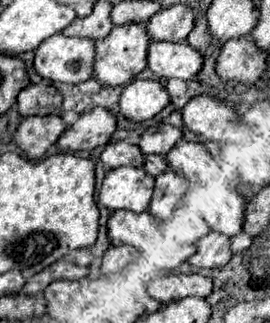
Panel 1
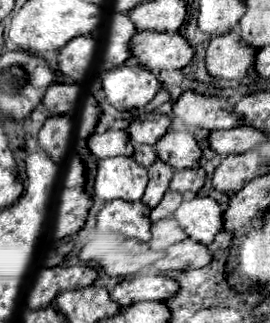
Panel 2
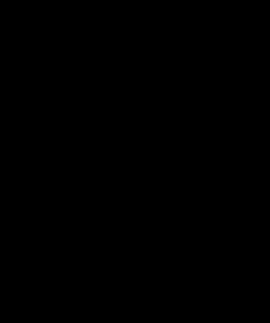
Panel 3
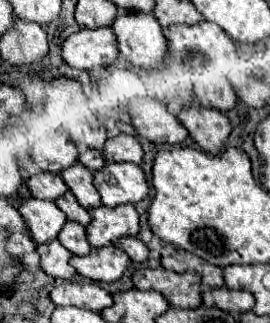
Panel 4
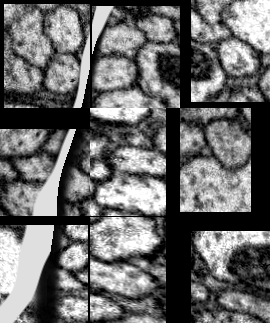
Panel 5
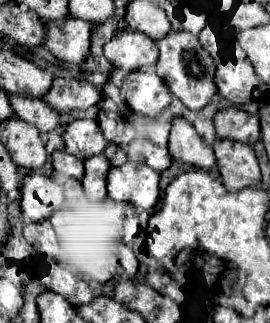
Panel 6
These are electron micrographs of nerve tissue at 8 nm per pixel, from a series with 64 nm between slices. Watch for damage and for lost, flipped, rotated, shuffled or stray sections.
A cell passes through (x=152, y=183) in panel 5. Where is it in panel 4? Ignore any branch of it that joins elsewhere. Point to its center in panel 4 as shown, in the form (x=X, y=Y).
(x=118, y=184)

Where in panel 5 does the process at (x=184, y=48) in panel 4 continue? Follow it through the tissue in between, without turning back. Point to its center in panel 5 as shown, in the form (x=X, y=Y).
(x=237, y=57)

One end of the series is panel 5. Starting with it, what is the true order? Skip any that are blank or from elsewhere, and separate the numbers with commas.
5, 6, 2, 1, 4

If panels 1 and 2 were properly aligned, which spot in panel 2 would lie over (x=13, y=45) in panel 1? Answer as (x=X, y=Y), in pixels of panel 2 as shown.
(x=35, y=42)

